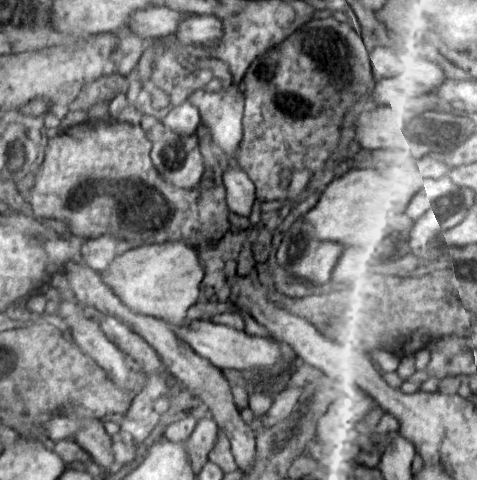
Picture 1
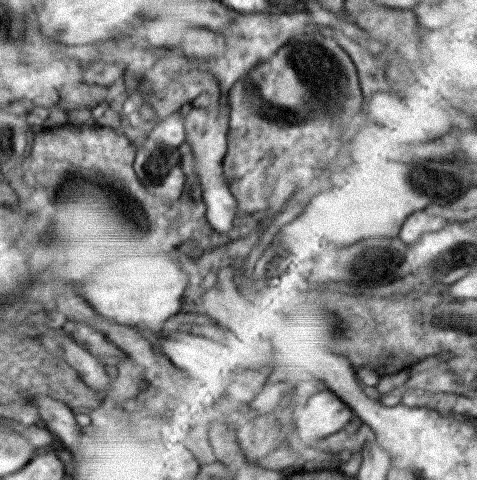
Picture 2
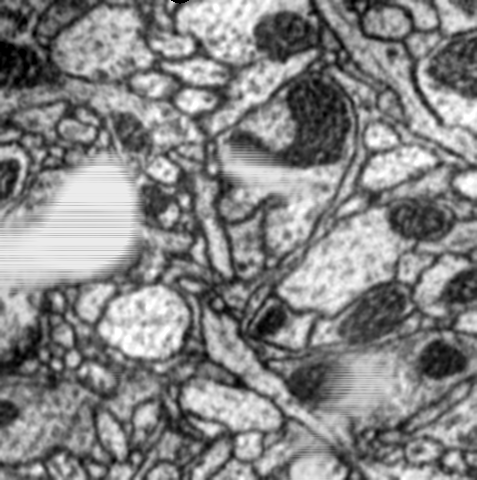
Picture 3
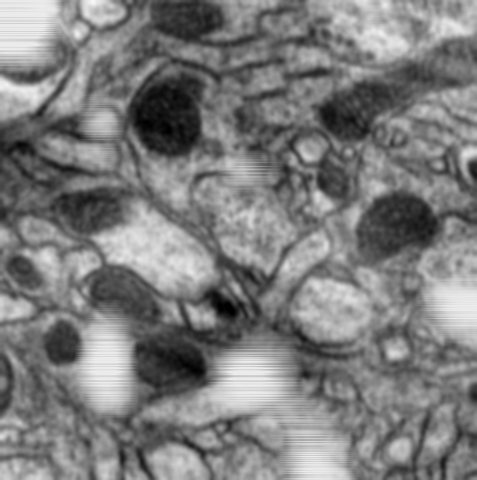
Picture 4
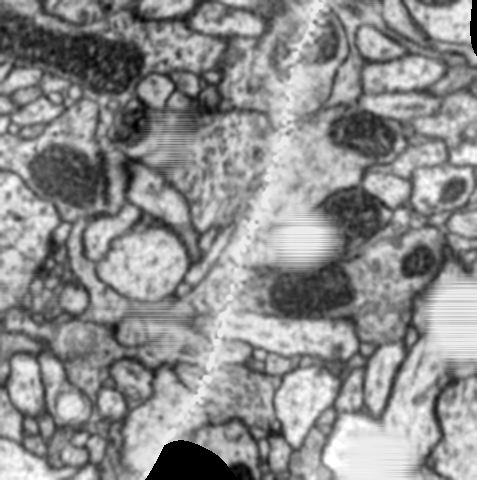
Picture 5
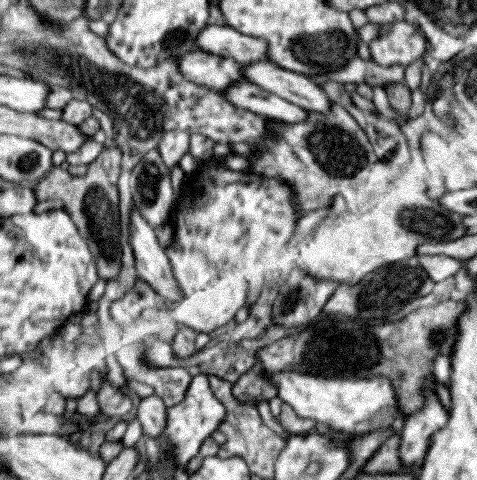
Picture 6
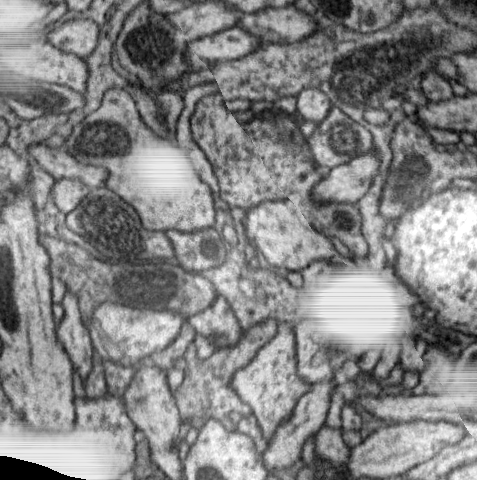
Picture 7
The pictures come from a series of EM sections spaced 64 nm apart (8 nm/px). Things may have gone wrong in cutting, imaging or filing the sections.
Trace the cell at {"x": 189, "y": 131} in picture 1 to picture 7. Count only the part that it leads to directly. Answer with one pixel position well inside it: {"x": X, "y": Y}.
{"x": 313, "y": 105}

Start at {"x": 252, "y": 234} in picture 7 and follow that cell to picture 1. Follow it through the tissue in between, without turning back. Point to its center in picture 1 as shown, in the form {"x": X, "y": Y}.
{"x": 158, "y": 281}

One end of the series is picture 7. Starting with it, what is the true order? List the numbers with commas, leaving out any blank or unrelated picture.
7, 6, 5, 4, 3, 2, 1

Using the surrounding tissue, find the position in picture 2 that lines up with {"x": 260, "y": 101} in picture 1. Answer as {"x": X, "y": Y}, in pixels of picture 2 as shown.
{"x": 245, "y": 113}

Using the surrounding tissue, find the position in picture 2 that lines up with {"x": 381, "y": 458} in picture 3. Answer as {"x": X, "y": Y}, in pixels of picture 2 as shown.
{"x": 381, "y": 401}

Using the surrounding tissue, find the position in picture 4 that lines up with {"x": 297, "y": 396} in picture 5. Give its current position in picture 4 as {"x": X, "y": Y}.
{"x": 188, "y": 472}

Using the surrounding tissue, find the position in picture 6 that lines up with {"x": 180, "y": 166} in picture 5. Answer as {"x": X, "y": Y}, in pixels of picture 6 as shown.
{"x": 186, "y": 258}

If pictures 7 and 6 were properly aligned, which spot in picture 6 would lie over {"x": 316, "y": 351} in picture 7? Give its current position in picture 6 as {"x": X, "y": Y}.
{"x": 169, "y": 381}

